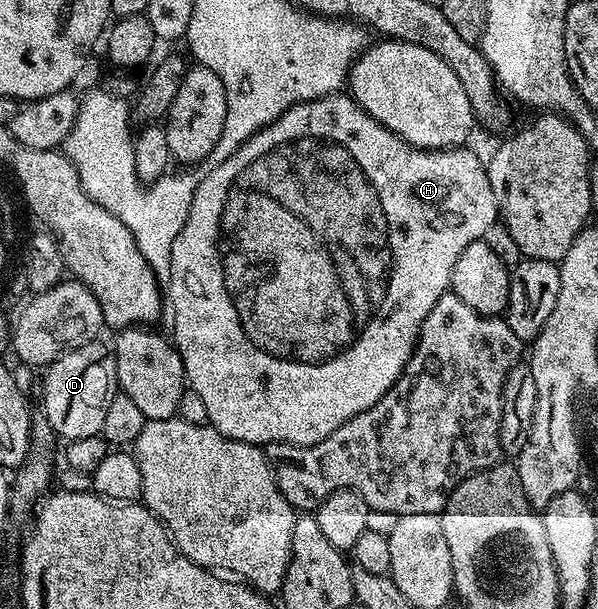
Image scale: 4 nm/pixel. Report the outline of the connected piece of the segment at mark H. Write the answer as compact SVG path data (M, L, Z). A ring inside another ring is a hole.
M336 94L333 96L322 96L309 102L294 104L285 114L281 114L269 126L265 126L257 134L253 134L245 143L236 150L225 162L214 165L211 173L200 179L197 190L193 194L193 206L189 206L189 218L185 218L185 226L181 226L181 234L173 242L171 251L171 275L169 285L171 284L171 296L169 292L169 308L175 311L175 336L173 343L179 350L179 357L183 363L183 374L190 391L201 394L201 399L205 402L205 414L207 415L207 424L217 429L222 436L230 440L240 440L246 444L256 446L266 446L269 444L316 444L333 430L337 430L345 422L349 422L357 414L369 410L379 401L387 391L399 380L399 376L405 370L411 355L415 353L415 343L419 341L419 331L429 318L429 310L437 306L437 302L442 296L448 295L451 287L451 275L453 266L457 258L461 258L461 250L469 246L475 240L482 240L485 230L493 226L499 220L499 207L497 198L493 194L493 186L489 186L489 174L487 165L475 152L470 152L470 147L460 146L457 148L441 148L438 150L424 150L415 148L407 144L397 134L393 134L384 124L377 122L367 113L359 103L351 97L350 94Z

